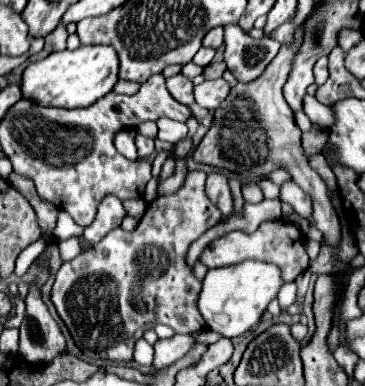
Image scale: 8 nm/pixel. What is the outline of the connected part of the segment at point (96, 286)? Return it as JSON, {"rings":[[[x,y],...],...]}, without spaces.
{"rings":[[[189,170],[175,194],[149,202],[133,232],[113,228],[89,252],[61,264],[51,302],[85,356],[111,362],[131,360],[133,344],[145,324],[167,324],[177,334],[195,334],[205,328],[195,304],[201,282],[185,264],[191,242],[223,218],[205,196],[205,176],[203,170]]]}

